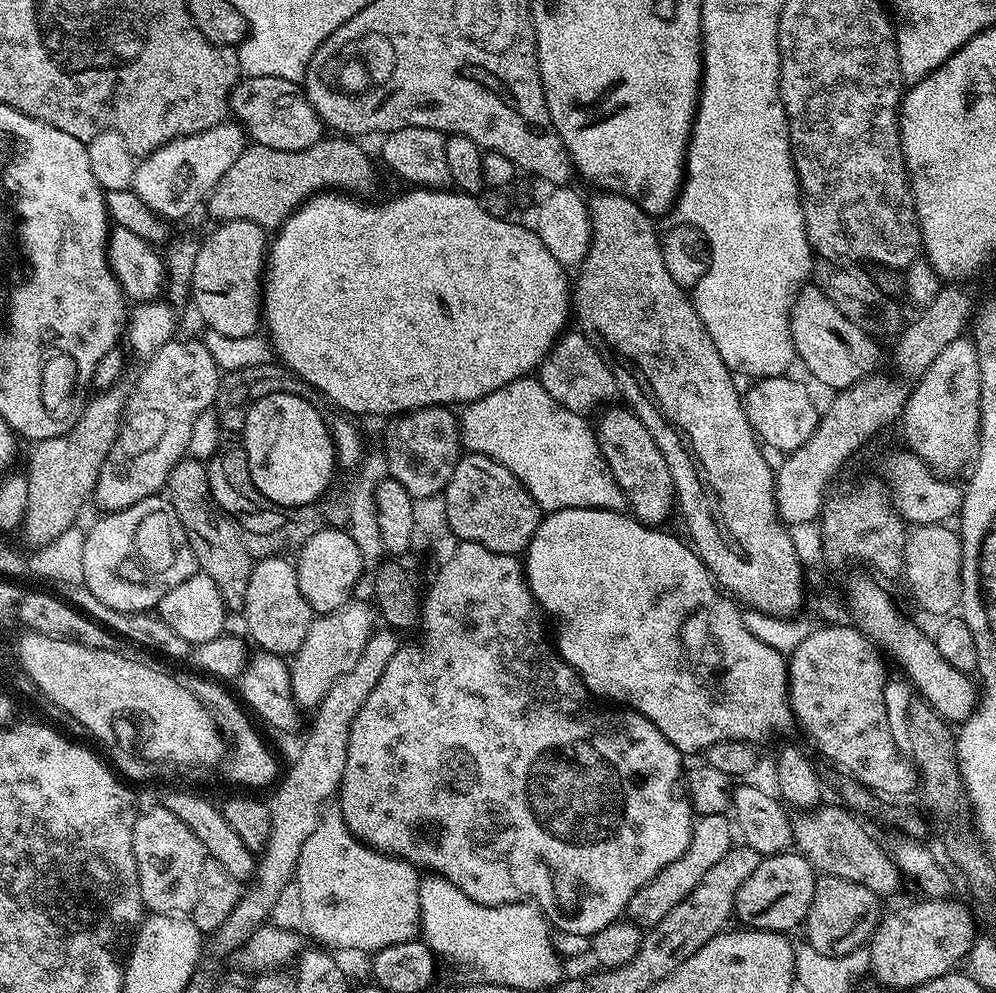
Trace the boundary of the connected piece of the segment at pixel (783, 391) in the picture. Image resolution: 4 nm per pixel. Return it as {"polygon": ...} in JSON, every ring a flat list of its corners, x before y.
{"polygon":[[790,376,757,380,751,386,748,392,745,391,742,399,744,413,757,439,764,446,770,446,783,454,802,446,817,428,820,413,807,388,802,383,790,379]]}

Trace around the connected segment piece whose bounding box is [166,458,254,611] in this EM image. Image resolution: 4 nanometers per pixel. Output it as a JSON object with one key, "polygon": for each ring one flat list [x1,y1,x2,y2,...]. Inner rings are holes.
{"polygon":[[191,458,179,460,168,475,166,498,174,506,186,530,186,538,190,542,197,569,214,579,214,584,218,586,224,605,229,611,243,611,254,558,250,556,244,544,245,537,240,526,213,502,207,465]]}

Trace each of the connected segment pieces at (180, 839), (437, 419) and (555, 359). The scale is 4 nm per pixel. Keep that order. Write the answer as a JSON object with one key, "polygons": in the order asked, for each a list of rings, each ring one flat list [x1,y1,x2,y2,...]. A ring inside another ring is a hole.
{"polygons":[[[163,806,141,811,134,822,134,858,142,902,149,913,171,916,191,913,194,902,198,902,206,853,202,842,182,818,174,818]],[[448,406,418,408,395,417,389,424,392,425,385,430,382,444,382,451,388,458,389,477,402,482,413,501,421,502,427,496,439,497,462,455,457,413]],[[579,330,565,331,552,345,544,361,540,363,538,379,542,390,546,390,546,394,550,394,554,402,558,402,558,406,566,406,566,410,571,412,595,413,611,405,615,401,612,399,617,399,618,396,612,365]]]}

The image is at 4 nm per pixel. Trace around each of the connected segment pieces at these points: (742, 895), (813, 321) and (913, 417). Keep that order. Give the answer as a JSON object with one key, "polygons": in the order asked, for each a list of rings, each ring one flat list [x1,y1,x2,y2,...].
{"polygons":[[[795,850,765,855,758,870,754,870,738,890,735,919,740,919,744,923,741,925,748,930,788,934,791,928,799,929,808,916,817,875,812,863]],[[805,286,796,296,792,314,788,317,790,334,794,342,796,360,804,363,804,368,820,383,840,391,849,388,867,376,873,375,880,364,880,352,876,349,877,341,862,331,819,286]],[[963,336,950,342,950,345,934,358,926,374,915,381,914,387,908,393,908,404,902,417,904,440,908,443,905,444,907,451,912,452,937,476,955,477,955,472,962,471,967,460,969,463,977,447,980,431,980,378,976,344,969,337]]]}

